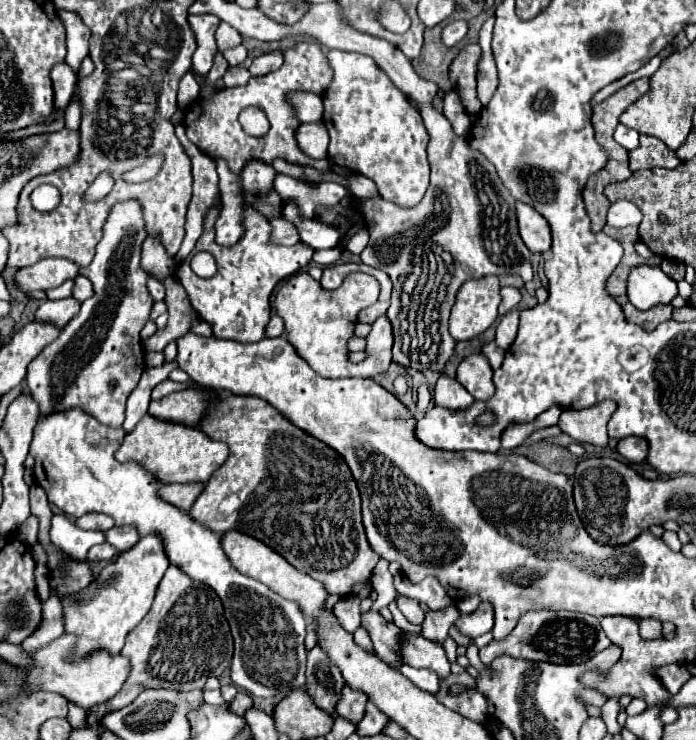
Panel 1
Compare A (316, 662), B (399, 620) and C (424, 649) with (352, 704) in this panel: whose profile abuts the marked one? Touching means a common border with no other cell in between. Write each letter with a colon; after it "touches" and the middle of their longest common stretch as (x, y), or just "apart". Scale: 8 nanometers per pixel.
A: touches (339, 698)
B: apart
C: apart

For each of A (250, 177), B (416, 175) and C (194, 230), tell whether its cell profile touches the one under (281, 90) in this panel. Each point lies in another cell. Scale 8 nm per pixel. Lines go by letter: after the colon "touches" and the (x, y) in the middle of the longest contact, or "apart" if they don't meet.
A: touches (252, 160)
B: touches (331, 69)
C: touches (195, 144)

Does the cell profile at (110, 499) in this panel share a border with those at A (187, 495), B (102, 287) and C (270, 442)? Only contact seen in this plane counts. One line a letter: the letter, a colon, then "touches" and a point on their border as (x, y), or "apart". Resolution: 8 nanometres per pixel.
A: touches (169, 501)
B: touches (87, 413)
C: touches (203, 524)

